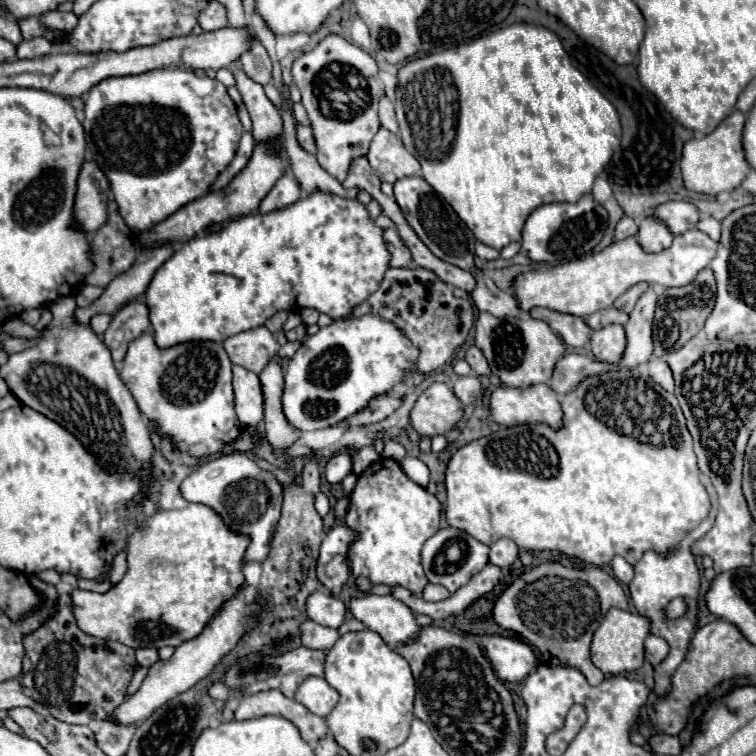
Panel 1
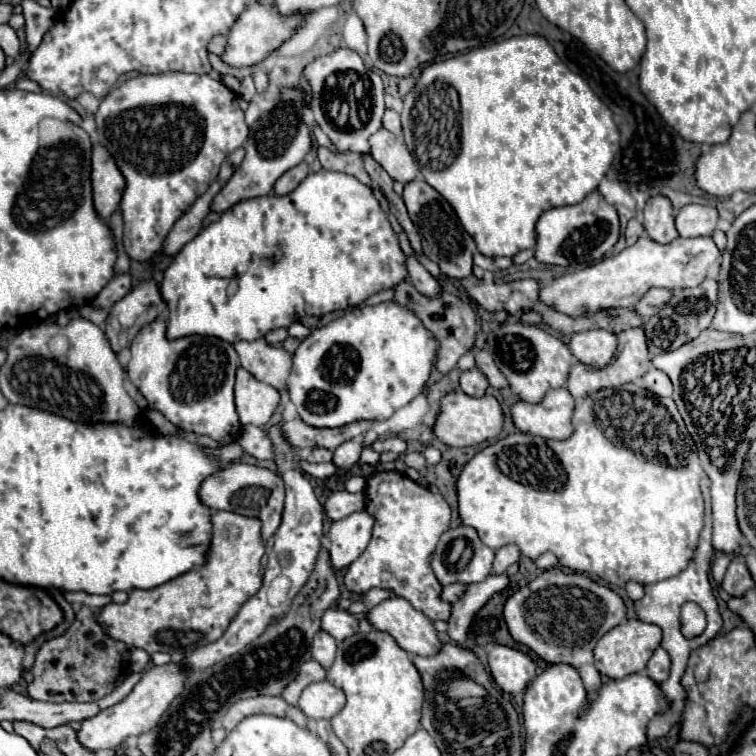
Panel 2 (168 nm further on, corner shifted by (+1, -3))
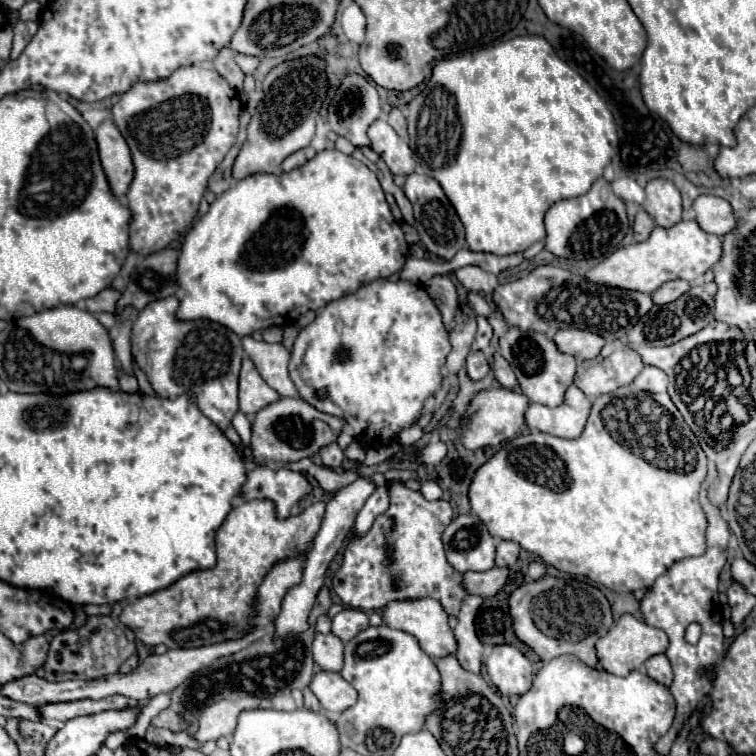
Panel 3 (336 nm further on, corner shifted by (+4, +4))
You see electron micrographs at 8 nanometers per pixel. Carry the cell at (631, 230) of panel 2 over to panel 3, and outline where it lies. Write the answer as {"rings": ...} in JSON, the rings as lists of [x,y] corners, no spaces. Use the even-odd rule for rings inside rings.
{"rings":[[[639,210],[637,216],[635,216],[635,222],[633,222],[633,234],[635,234],[635,240],[637,240],[637,242],[647,240],[649,234],[651,234],[651,230],[653,230],[653,226],[655,226],[653,218],[651,218],[645,210]]]}

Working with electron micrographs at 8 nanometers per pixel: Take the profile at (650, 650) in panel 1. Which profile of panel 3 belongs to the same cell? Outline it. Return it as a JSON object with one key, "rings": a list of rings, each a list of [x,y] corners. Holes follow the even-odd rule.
{"rings":[[[665,654],[651,656],[645,662],[645,668],[647,668],[647,676],[653,678],[655,682],[659,682],[663,686],[669,686],[673,682],[673,670],[671,670],[671,664],[669,664]]]}

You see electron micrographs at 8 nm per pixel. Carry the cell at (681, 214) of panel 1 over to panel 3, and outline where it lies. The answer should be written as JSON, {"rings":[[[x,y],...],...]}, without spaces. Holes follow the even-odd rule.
{"rings":[[[699,196],[693,204],[693,210],[697,212],[695,220],[709,234],[725,236],[737,226],[737,218],[733,214],[731,204],[719,196]]]}

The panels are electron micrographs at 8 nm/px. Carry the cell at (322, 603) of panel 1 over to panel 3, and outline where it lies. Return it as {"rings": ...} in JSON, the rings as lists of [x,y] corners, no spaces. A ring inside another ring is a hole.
{"rings":[[[345,608],[341,610],[335,618],[333,618],[333,628],[331,632],[341,638],[343,642],[349,642],[351,638],[355,638],[361,630],[369,628],[369,616],[361,610],[353,610],[353,608]]]}

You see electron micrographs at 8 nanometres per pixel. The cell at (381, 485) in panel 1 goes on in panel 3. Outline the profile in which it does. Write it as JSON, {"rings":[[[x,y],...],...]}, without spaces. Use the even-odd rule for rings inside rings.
{"rings":[[[391,482],[389,494],[389,510],[375,518],[365,536],[349,540],[343,564],[333,578],[337,596],[345,606],[357,610],[383,610],[389,602],[397,600],[435,598],[443,602],[449,616],[457,616],[467,590],[463,586],[463,574],[447,562],[441,542],[441,534],[453,520],[449,502],[427,502],[421,492],[413,492],[401,482]]]}

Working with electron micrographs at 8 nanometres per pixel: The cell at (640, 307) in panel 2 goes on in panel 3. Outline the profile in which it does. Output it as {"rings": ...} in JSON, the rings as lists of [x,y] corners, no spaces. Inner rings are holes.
{"rings":[[[671,280],[669,284],[663,284],[655,294],[653,294],[653,302],[663,306],[663,304],[671,304],[673,300],[681,298],[687,290],[691,288],[691,284],[687,280]]]}

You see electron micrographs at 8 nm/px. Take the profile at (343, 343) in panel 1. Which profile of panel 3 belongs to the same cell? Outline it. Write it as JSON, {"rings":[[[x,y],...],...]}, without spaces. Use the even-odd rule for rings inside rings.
{"rings":[[[381,278],[381,280],[373,280],[369,284],[363,284],[357,292],[353,294],[347,294],[339,300],[333,300],[329,302],[319,314],[317,318],[305,326],[297,340],[295,340],[295,346],[293,346],[293,354],[291,354],[291,362],[289,362],[289,374],[291,374],[291,380],[295,382],[301,398],[309,404],[313,404],[317,410],[325,412],[325,414],[333,414],[333,416],[339,416],[343,418],[355,432],[355,438],[361,440],[365,446],[369,446],[369,442],[373,442],[373,448],[381,446],[381,444],[375,444],[381,436],[383,436],[383,444],[391,444],[397,434],[403,430],[403,428],[409,428],[413,426],[419,418],[421,418],[421,412],[423,412],[423,406],[425,406],[425,400],[429,396],[433,396],[439,388],[441,388],[441,382],[443,382],[443,368],[445,368],[445,358],[447,354],[451,352],[451,344],[449,344],[449,332],[445,330],[443,322],[441,322],[441,314],[435,306],[435,302],[429,298],[429,294],[425,292],[423,286],[417,286],[417,284],[411,284],[407,280],[389,280],[389,278]]]}

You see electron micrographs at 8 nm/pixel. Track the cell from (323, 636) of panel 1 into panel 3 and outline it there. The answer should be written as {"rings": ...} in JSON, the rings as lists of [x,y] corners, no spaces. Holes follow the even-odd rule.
{"rings":[[[317,634],[313,642],[315,662],[329,672],[341,672],[343,668],[343,642],[333,634]]]}

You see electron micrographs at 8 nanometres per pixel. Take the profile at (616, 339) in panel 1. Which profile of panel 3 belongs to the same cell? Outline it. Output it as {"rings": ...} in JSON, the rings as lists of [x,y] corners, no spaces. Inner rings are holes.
{"rings":[[[567,328],[567,330],[559,330],[553,336],[553,342],[557,344],[557,348],[565,354],[575,356],[577,360],[589,360],[595,358],[601,348],[605,346],[605,340],[589,330],[577,330],[577,328]]]}

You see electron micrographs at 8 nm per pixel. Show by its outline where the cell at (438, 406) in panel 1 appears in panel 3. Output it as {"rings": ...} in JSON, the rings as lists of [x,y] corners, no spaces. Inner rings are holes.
{"rings":[[[493,388],[489,392],[477,392],[473,404],[469,404],[469,416],[463,424],[463,444],[465,448],[485,448],[499,446],[521,434],[525,428],[525,412],[529,406],[529,398],[521,392],[513,392],[507,388]]]}

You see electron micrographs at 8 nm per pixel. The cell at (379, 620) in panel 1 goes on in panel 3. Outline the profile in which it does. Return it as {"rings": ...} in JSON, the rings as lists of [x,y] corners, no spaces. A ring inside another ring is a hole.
{"rings":[[[429,598],[429,600],[409,600],[409,604],[389,604],[389,608],[383,610],[383,620],[387,626],[403,630],[407,634],[413,634],[419,640],[419,646],[425,654],[431,658],[445,658],[453,656],[457,652],[457,640],[453,630],[449,628],[449,616],[441,602]]]}

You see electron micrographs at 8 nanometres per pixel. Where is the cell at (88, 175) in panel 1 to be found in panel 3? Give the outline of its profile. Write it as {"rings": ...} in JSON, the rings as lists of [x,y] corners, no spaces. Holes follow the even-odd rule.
{"rings":[[[107,118],[105,122],[101,122],[95,128],[95,138],[97,138],[97,146],[99,146],[101,164],[105,168],[113,194],[125,196],[133,182],[133,174],[135,174],[127,140],[121,136],[119,128],[115,126],[115,122],[111,118]]]}

